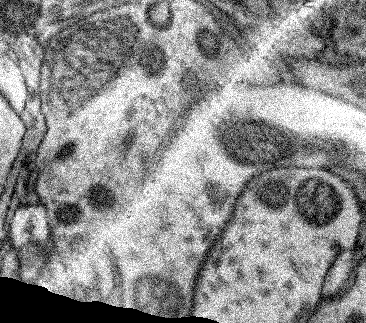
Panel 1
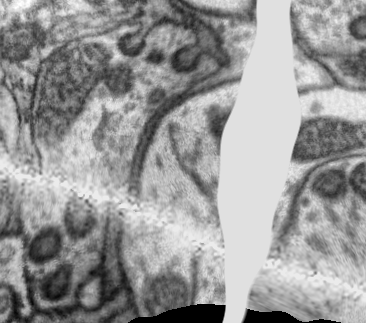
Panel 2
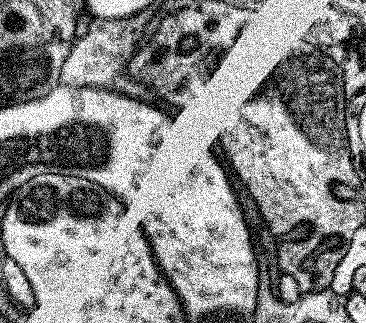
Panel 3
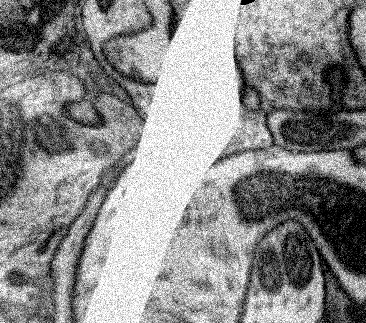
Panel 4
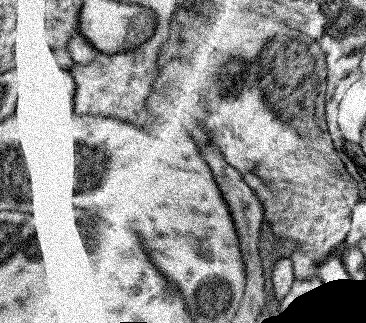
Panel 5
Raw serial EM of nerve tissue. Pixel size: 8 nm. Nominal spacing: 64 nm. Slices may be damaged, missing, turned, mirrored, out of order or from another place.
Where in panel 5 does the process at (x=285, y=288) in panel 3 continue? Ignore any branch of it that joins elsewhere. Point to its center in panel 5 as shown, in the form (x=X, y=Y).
(x=283, y=278)

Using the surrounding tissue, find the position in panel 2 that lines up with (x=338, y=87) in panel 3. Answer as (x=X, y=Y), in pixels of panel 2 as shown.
(x=43, y=79)

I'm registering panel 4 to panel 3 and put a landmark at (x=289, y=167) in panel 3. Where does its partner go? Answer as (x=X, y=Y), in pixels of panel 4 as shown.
(x=29, y=222)

